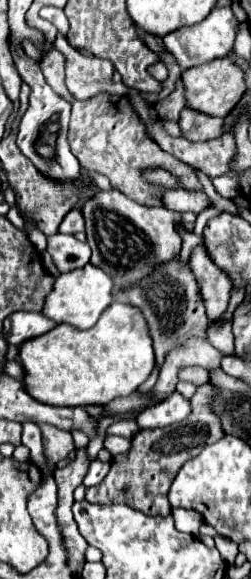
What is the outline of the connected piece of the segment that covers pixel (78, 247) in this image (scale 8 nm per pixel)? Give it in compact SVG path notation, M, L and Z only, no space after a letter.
M55 233L47 239L47 253L51 255L53 263L57 265L57 269L61 273L79 269L83 265L89 263L91 257L91 249L87 243L77 241L73 235L63 235L63 233Z

